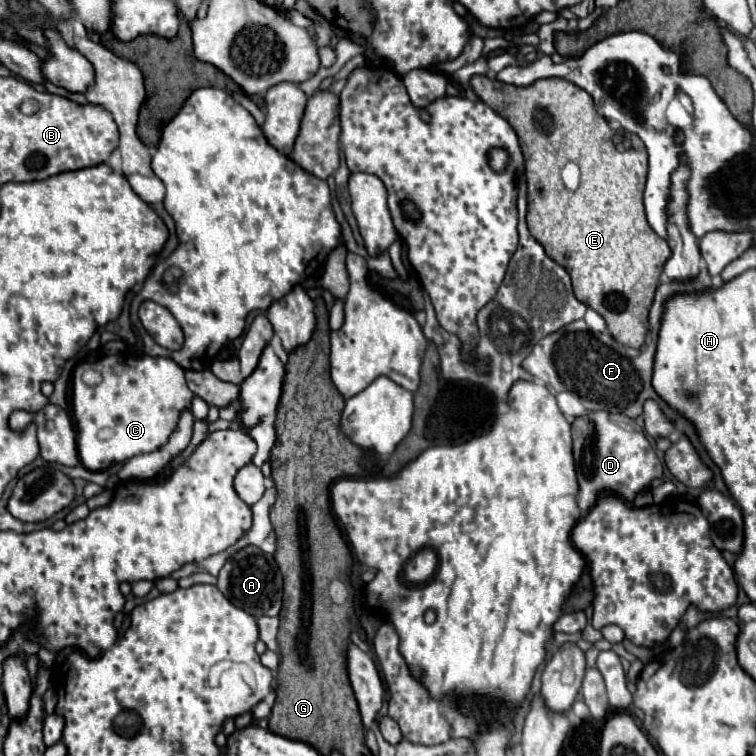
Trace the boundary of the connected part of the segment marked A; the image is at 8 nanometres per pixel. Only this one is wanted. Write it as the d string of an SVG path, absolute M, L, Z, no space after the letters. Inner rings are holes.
M246 546L244 550L236 552L220 570L218 574L218 588L220 592L238 608L252 614L254 618L260 616L280 616L284 592L282 592L282 574L272 554L262 552L256 546Z

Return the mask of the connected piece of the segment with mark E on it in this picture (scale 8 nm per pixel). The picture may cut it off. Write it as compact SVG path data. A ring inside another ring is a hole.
M474 76L472 78L472 88L474 92L480 96L482 102L486 102L488 106L492 106L500 116L504 116L508 120L508 124L516 130L518 138L520 138L520 146L522 146L522 152L524 152L525 165L524 165L524 177L528 186L527 199L528 199L528 212L527 212L527 224L532 232L532 236L544 246L546 254L556 260L560 266L564 266L572 278L572 286L574 286L574 294L580 302L584 302L586 306L594 308L608 324L608 330L612 332L612 336L626 344L626 346L632 346L632 348L640 348L646 340L646 334L648 334L648 310L650 310L650 304L652 304L652 298L654 298L654 290L660 282L660 274L662 274L662 268L664 268L664 262L668 260L670 256L670 246L666 240L658 238L656 232L648 226L648 220L646 220L646 214L644 214L644 204L642 204L642 192L644 192L644 184L646 184L646 168L648 168L648 154L644 150L644 142L640 142L640 138L636 136L628 136L628 132L624 134L618 134L616 130L612 130L608 126L608 122L596 112L594 108L594 102L590 98L590 94L582 88L578 88L576 84L568 82L568 80L562 80L562 78L542 78L542 80L536 80L534 84L530 86L512 86L512 84L504 84L500 80L490 80L488 76ZM566 162L576 162L580 166L580 172L582 172L582 180L580 180L580 188L576 192L570 192L566 190L566 186L562 184L562 178L560 178L560 170Z

